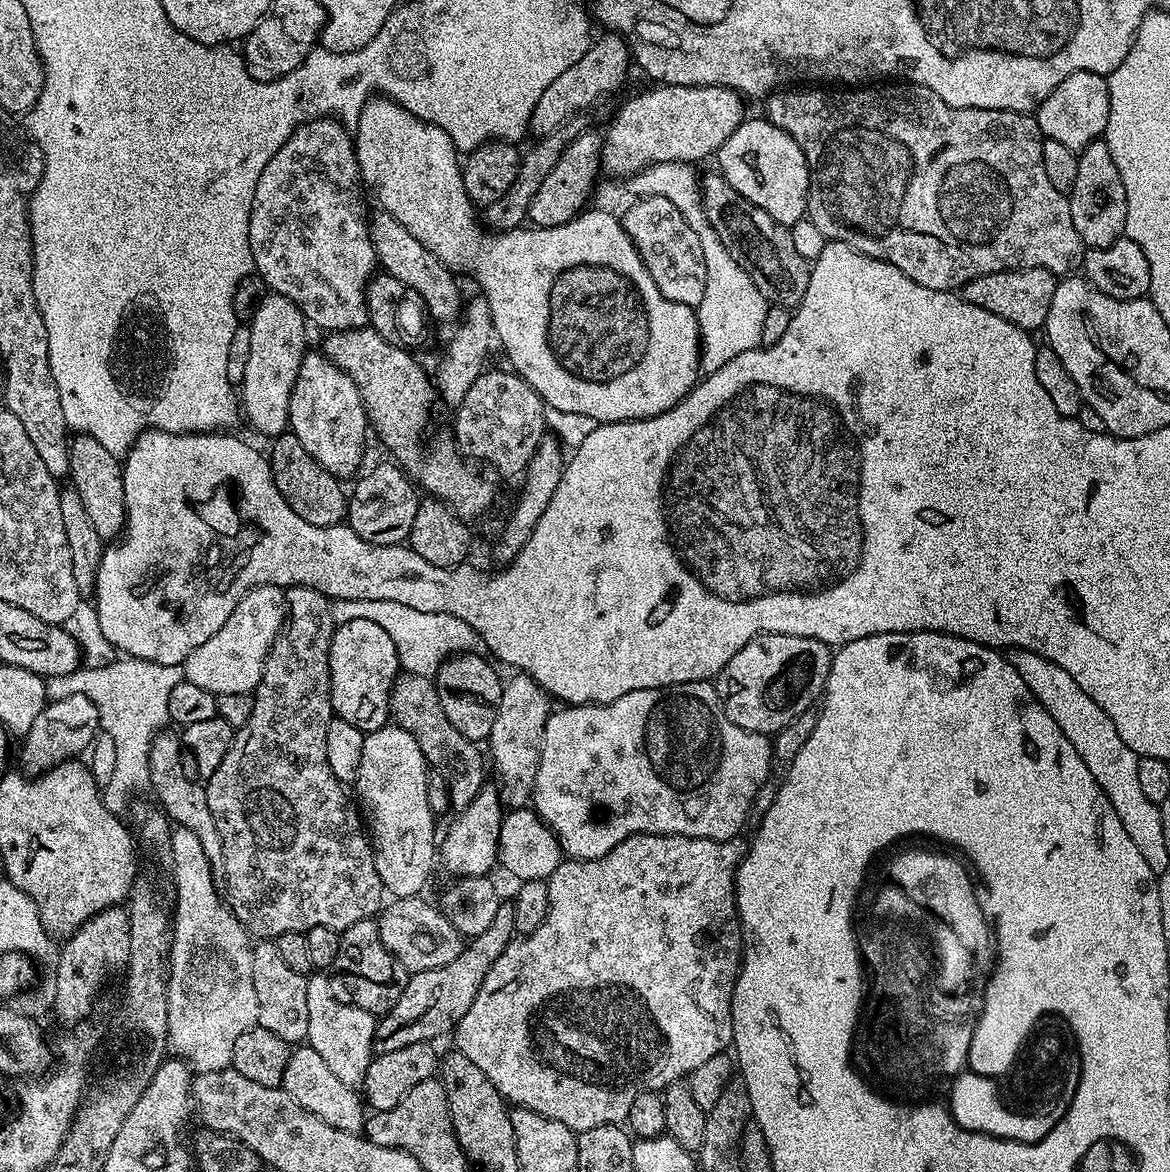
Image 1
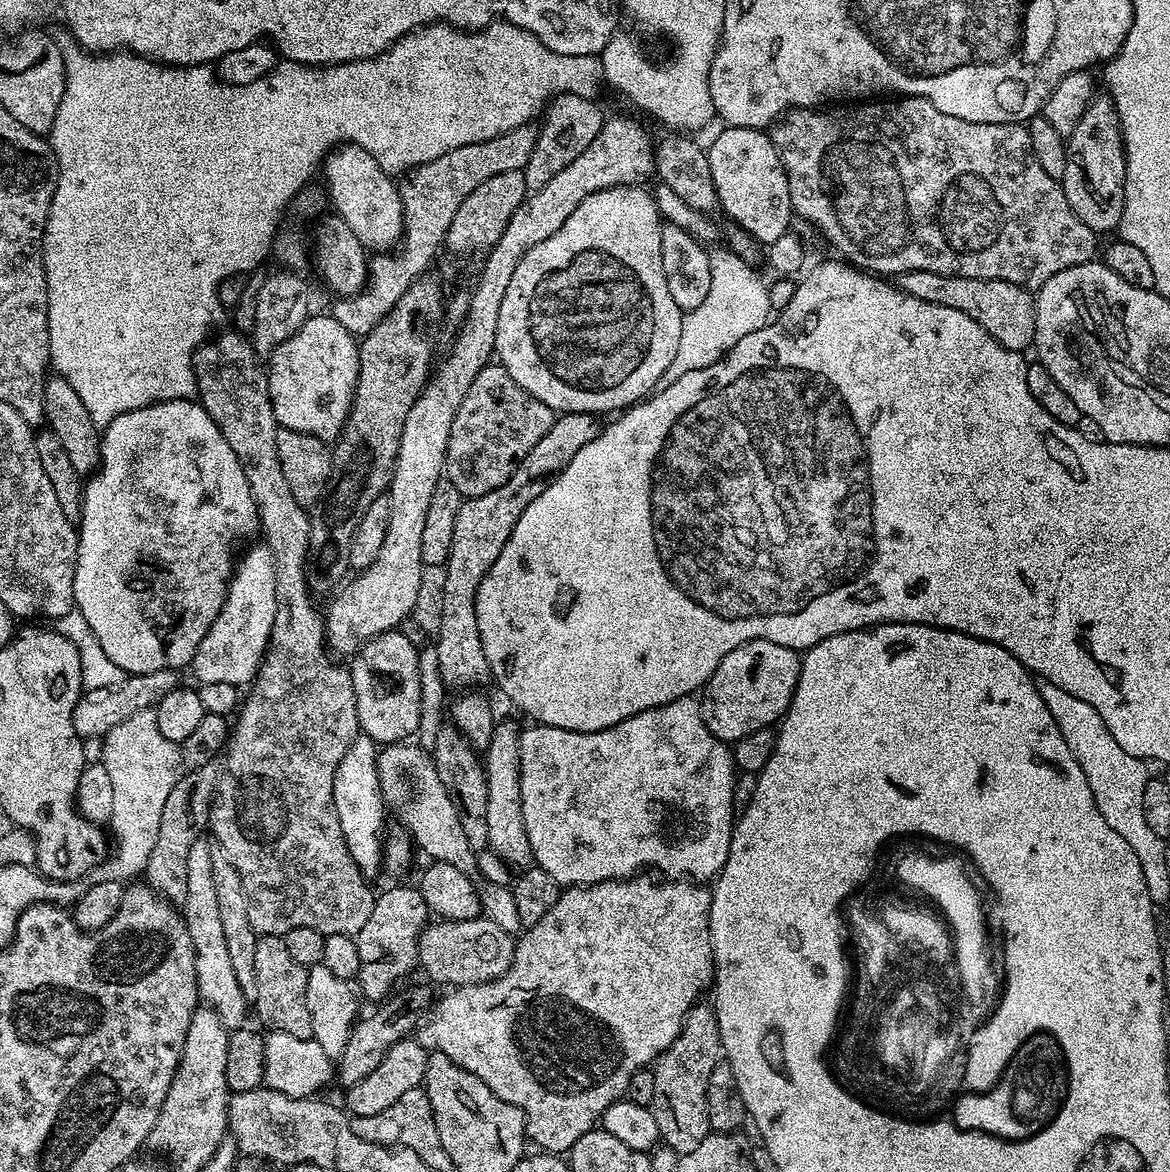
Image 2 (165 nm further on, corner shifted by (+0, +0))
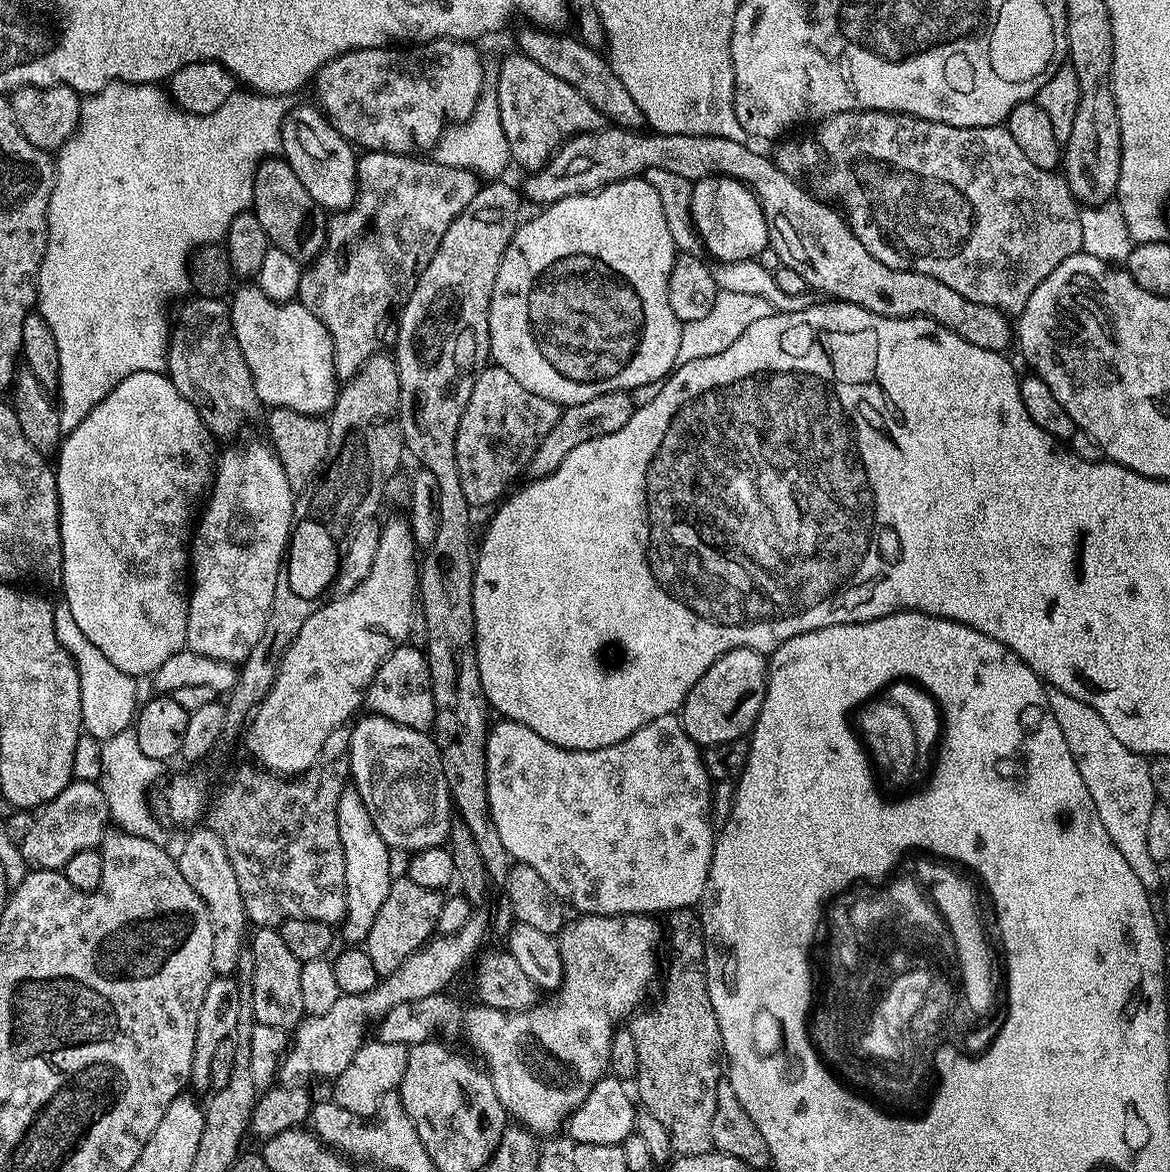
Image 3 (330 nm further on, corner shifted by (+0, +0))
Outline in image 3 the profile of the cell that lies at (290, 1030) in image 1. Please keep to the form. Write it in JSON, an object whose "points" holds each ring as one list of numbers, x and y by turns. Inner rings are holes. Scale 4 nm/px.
{"points":[[257,927,255,931,250,936,250,951,254,962,252,1009,256,1023,295,1030,306,1015,302,1006,302,962,294,958,276,928]]}

